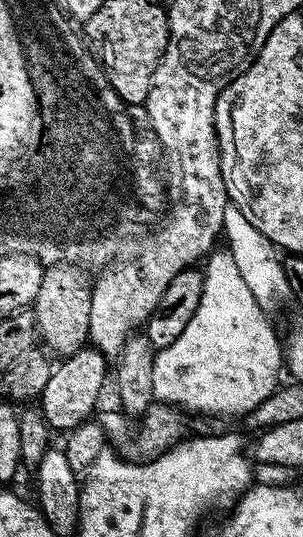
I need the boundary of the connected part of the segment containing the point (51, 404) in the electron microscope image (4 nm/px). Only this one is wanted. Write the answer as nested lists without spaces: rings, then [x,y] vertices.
[[[85,348],[67,355],[64,362],[53,369],[50,381],[39,394],[38,405],[45,420],[53,431],[67,432],[80,426],[93,417],[94,411],[101,405],[100,393],[104,390],[104,381],[110,378],[110,362],[99,350]]]

